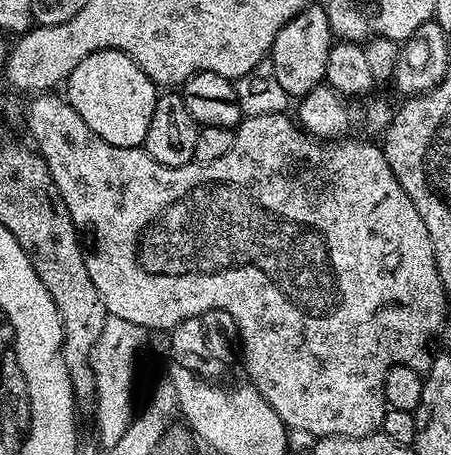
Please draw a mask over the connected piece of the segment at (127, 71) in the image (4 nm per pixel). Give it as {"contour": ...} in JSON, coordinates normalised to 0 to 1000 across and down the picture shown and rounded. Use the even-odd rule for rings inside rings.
{"contour":[[[271,112],[202,116],[166,143],[149,176],[151,191],[149,215],[166,248],[175,248],[175,257],[184,257],[202,286],[228,301],[228,310],[257,323],[313,323],[319,316],[344,248],[353,191],[290,125]]]}

